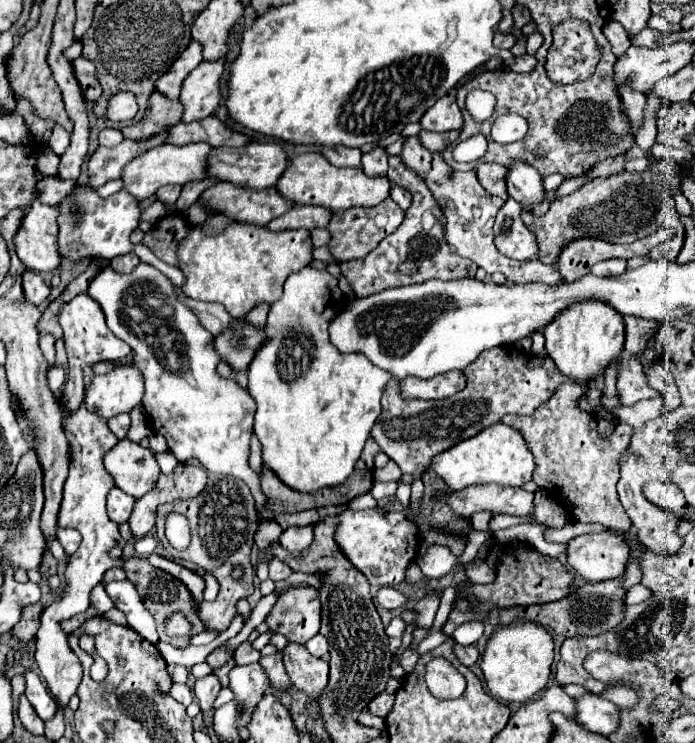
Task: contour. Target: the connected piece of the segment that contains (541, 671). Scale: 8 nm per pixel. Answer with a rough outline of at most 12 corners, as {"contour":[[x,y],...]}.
{"contour":[[516,620],[486,642],[480,668],[500,702],[544,690],[554,640]]}

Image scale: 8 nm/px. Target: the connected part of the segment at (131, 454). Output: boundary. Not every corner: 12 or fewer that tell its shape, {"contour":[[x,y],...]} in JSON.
{"contour":[[128,438],[104,454],[114,484],[144,496],[160,474],[154,452]]}

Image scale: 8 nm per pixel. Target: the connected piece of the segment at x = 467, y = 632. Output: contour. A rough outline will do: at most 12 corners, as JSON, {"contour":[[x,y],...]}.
{"contour":[[478,620],[460,624],[452,638],[462,646],[476,644],[482,638],[484,624]]}

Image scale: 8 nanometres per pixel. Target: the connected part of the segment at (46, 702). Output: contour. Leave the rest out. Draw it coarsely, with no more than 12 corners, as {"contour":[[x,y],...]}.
{"contour":[[28,670],[26,696],[42,720],[56,714],[56,702],[40,682],[36,672]]}

